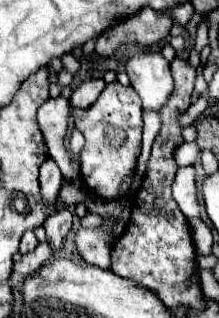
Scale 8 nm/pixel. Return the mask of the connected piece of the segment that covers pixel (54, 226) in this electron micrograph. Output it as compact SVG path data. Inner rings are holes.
M69 209L55 211L55 215L51 215L51 219L47 219L43 223L43 227L47 231L47 243L53 249L61 249L67 233L71 231L71 225L73 225L73 213Z

